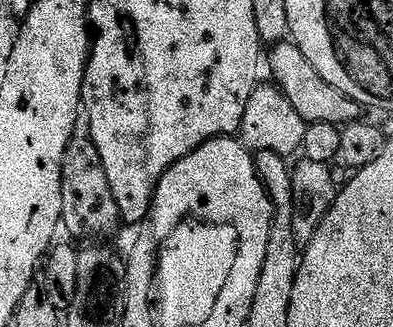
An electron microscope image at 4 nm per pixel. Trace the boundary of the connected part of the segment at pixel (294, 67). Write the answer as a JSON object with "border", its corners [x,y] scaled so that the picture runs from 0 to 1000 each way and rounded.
{"border":[[[740,125],[707,128],[684,156],[692,159],[684,168],[679,159],[677,205],[679,214],[682,205],[692,214],[690,251],[712,272],[758,355],[768,358],[781,379],[837,376],[852,388],[873,391],[919,361],[916,318],[891,297],[880,297],[880,284],[850,272],[850,260],[819,248],[809,211],[799,211],[799,199],[789,199],[789,187],[779,187],[768,150],[758,150],[751,131]]]}

